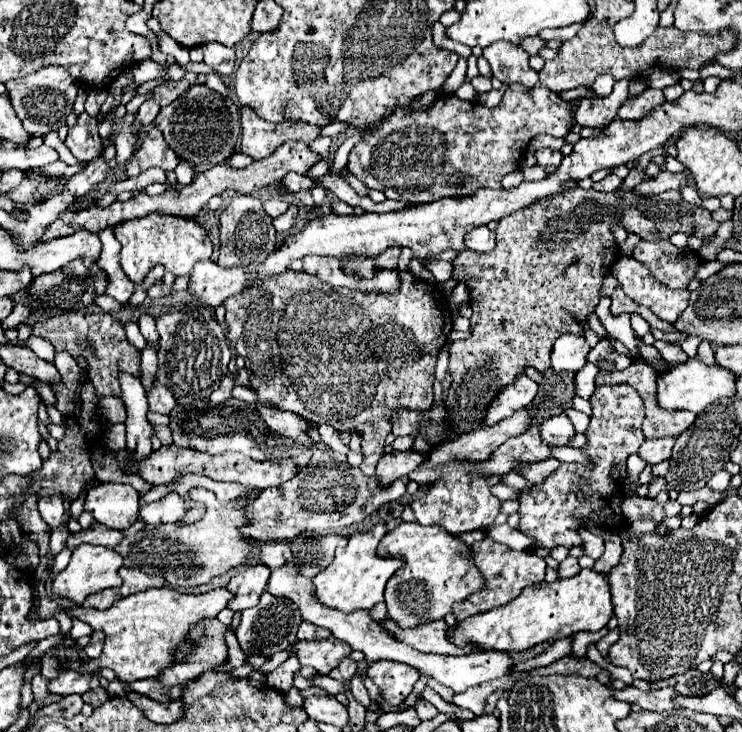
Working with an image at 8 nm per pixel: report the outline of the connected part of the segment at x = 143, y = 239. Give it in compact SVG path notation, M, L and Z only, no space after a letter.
M149 214L139 220L129 220L125 224L115 226L115 238L121 242L121 266L127 278L135 284L135 292L141 296L131 296L129 306L139 306L147 298L147 290L143 288L143 278L147 272L161 264L165 270L173 272L175 276L187 276L195 262L209 260L213 254L213 244L209 240L207 230L197 220L183 220L175 216L161 216L161 214Z

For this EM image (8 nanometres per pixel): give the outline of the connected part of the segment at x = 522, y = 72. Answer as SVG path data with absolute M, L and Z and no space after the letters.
M495 42L483 50L483 56L491 66L493 78L501 80L503 84L519 82L531 90L539 82L537 72L529 66L529 54L521 46Z

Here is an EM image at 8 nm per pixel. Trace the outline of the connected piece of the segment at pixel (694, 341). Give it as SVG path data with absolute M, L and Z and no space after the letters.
M690 336L688 339L678 342L677 344L689 357L693 357L697 354L698 346L701 342L701 338L696 336Z

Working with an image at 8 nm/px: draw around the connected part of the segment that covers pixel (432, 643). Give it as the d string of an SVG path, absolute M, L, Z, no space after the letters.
M385 618L381 620L381 626L393 634L397 640L401 640L403 644L409 644L411 648L419 650L419 652L431 652L431 654L469 654L475 652L475 646L465 646L465 648L457 648L447 634L447 624L443 620L437 622L429 622L429 624L419 624L417 628L399 628L397 622Z

